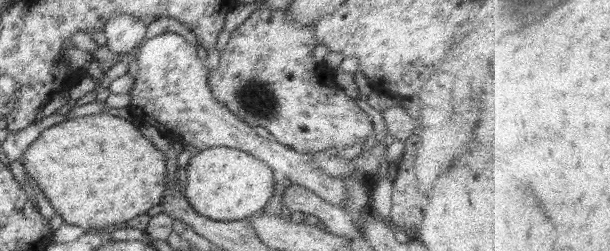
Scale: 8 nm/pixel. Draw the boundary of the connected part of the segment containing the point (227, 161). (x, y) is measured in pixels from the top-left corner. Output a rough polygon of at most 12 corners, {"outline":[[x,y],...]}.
{"outline":[[215,147],[186,166],[184,195],[221,222],[252,218],[275,170]]}

